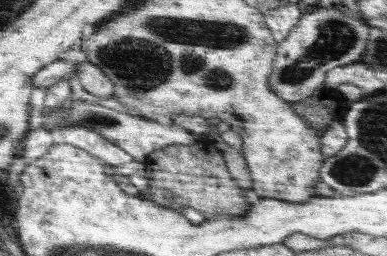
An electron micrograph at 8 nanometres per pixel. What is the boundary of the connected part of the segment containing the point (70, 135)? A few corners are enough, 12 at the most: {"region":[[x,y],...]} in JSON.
{"region":[[69,124],[65,143],[88,151],[109,169],[133,160],[89,126]]}

